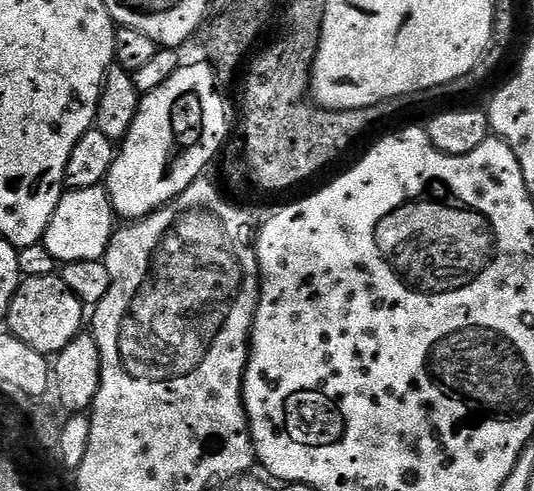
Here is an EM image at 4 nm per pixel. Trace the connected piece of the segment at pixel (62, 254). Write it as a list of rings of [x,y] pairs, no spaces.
[[[104,185],[65,192],[52,225],[48,229],[46,244],[57,262],[99,261],[109,256],[117,232],[118,214],[113,208],[112,194]]]

